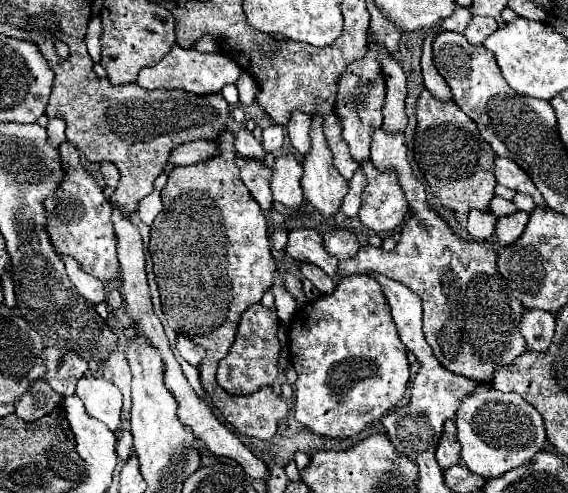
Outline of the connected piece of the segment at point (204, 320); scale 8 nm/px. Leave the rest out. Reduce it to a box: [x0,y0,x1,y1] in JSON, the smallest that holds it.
[150,129,308,441]

